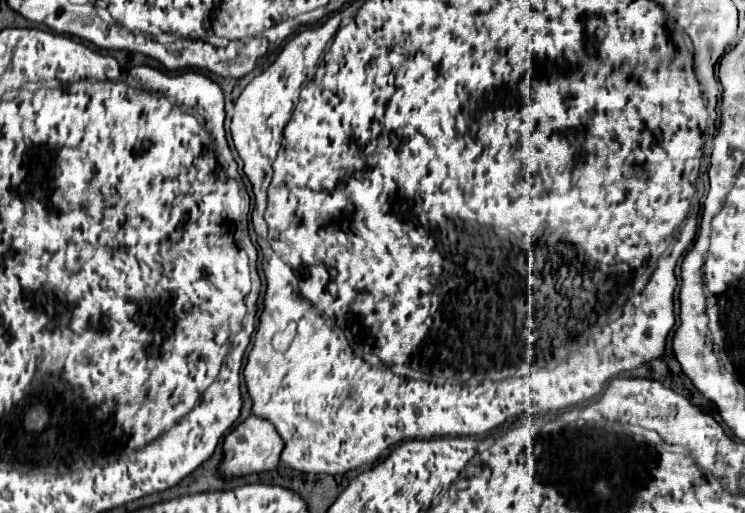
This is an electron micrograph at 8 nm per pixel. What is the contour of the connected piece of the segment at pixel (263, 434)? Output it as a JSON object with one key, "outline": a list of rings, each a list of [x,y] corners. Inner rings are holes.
{"outline":[[[252,414],[224,438],[224,460],[220,472],[224,476],[244,476],[244,474],[256,474],[264,470],[274,470],[280,462],[282,448],[284,442],[282,438],[278,438],[276,428],[268,420]]]}

